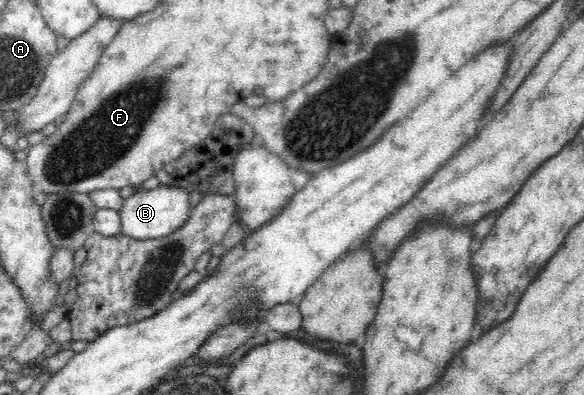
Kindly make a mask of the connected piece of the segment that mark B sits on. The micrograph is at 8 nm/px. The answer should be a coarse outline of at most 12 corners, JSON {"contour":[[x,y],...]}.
{"contour":[[141,186],[117,210],[138,241],[176,231],[190,211],[182,189]]}

